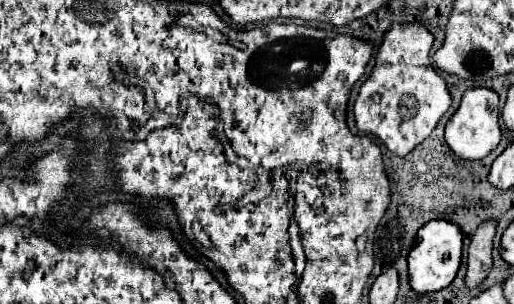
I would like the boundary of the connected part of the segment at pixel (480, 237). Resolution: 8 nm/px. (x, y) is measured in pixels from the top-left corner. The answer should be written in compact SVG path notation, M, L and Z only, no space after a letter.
M487 219L479 225L477 233L473 235L469 245L469 261L467 261L469 267L465 275L467 287L477 287L489 275L493 265L491 249L495 233L497 233L497 219Z

